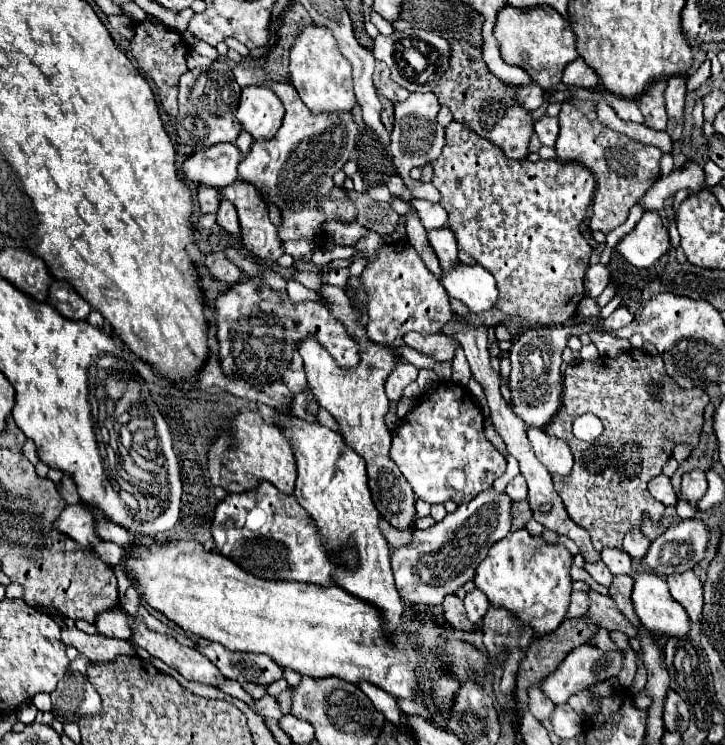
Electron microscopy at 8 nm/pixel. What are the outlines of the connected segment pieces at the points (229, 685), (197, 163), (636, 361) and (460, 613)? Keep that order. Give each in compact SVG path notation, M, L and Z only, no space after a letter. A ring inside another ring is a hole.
M227 680L221 685L217 685L217 688L221 689L224 693L231 695L232 697L245 701L250 707L253 707L256 700L252 698L247 692L244 691L241 684L237 681Z
M219 143L187 157L181 169L189 181L221 189L237 181L237 165L243 157L235 145Z
M631 349L615 359L601 357L597 361L579 361L579 363L567 365L563 375L563 387L565 387L563 405L559 409L559 415L555 415L555 419L545 427L545 433L567 441L575 457L575 465L571 475L567 477L553 475L555 491L563 499L563 505L569 517L591 533L593 547L597 551L603 551L605 547L623 549L625 533L639 529L645 517L649 517L653 523L657 523L663 517L665 505L649 495L647 483L649 479L661 473L661 467L671 457L675 443L691 445L693 449L699 445L699 437L703 429L703 413L705 413L705 407L709 405L709 397L703 389L679 387L675 379L667 375L661 355L649 355L637 349ZM583 413L595 413L605 425L605 431L595 443L579 441L571 433L573 419Z
M447 595L443 599L441 607L443 607L443 613L445 613L447 623L451 623L455 629L473 629L475 627L475 625L469 623L469 619L465 615L463 601L457 595Z

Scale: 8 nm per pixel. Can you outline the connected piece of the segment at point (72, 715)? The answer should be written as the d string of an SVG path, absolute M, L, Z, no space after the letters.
M75 659L69 665L65 677L51 693L51 701L53 701L51 713L63 725L79 721L81 717L87 715L101 713L103 709L101 695L95 691L95 687L87 677L87 661Z

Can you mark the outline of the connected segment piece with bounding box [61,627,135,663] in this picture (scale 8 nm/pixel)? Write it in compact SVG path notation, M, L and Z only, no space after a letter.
M67 627L61 631L61 641L65 645L75 647L81 655L85 655L91 663L109 663L115 661L115 657L121 655L135 655L133 647L129 641L105 637L105 635L87 635L79 631L77 627Z

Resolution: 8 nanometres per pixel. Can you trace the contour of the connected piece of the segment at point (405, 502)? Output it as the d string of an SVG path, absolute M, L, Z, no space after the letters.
M323 285L319 295L320 303L326 306L331 314L345 326L348 333L353 335L353 341L361 347L361 351L359 351L361 361L357 367L343 369L329 355L329 351L313 335L309 335L299 343L299 355L303 357L303 363L305 363L307 383L313 389L319 405L325 407L331 415L335 415L337 423L341 425L339 433L343 435L345 443L349 447L353 447L365 459L369 487L371 487L373 501L375 501L375 507L379 509L381 517L385 517L393 527L405 529L405 527L413 525L413 521L415 521L415 495L413 495L409 483L403 479L399 467L389 457L391 431L385 425L385 415L387 415L387 409L391 403L385 395L385 381L391 375L391 371L401 363L401 355L397 353L397 347L373 343L365 337L365 328L359 323L360 314L355 314L356 311L342 288Z

